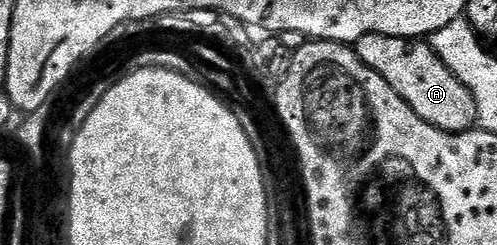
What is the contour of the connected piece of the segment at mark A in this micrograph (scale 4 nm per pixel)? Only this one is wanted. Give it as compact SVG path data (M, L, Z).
M366 35L361 37L357 44L359 59L373 73L380 75L429 125L433 125L442 131L470 131L478 124L477 105L473 101L473 93L445 69L441 57L433 53L430 42L423 39L402 39L392 35Z

